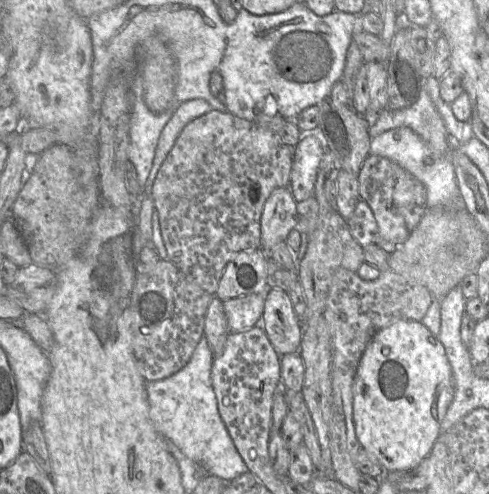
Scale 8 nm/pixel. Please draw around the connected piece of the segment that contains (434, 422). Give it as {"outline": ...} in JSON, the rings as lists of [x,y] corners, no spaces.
{"outline":[[[399,320],[375,333],[353,383],[353,420],[363,449],[386,472],[416,468],[432,451],[455,393],[445,348],[421,321]]]}

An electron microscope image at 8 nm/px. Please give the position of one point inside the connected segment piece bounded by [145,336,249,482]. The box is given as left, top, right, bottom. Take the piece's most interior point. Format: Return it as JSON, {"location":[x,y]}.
{"location":[183,407]}

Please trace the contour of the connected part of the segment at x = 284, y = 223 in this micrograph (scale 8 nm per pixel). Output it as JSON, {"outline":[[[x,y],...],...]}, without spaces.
{"outline":[[[279,187],[266,200],[261,215],[261,249],[266,258],[280,242],[285,242],[289,232],[297,227],[297,202],[289,187]]]}

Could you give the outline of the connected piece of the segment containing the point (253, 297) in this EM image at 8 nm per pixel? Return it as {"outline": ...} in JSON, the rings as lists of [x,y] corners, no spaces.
{"outline":[[[249,294],[223,302],[228,329],[231,333],[247,331],[261,326],[264,299],[260,294]]]}

